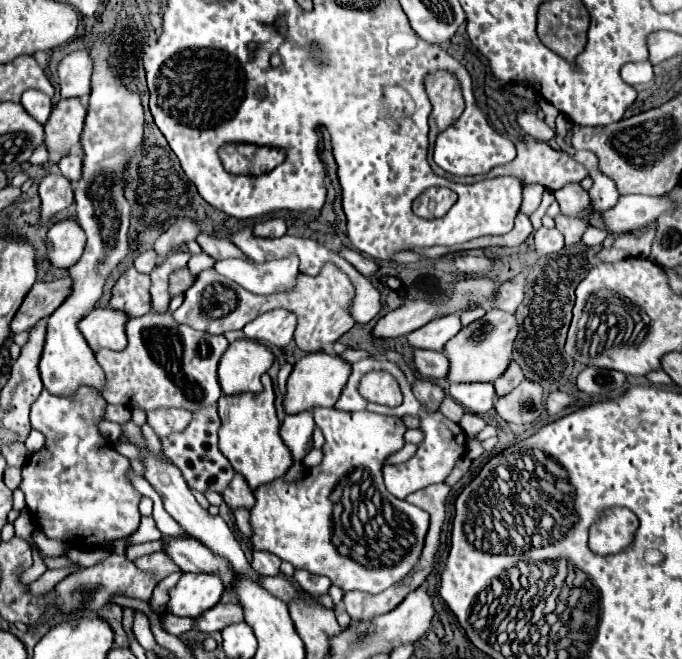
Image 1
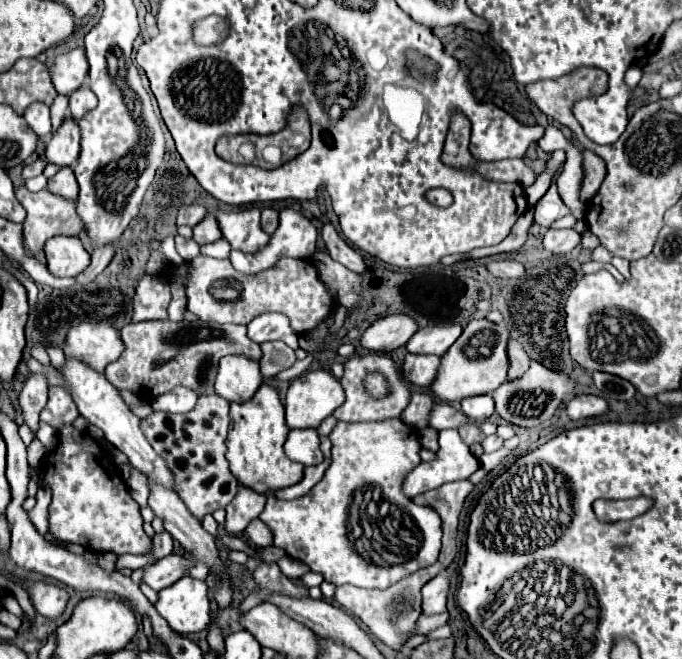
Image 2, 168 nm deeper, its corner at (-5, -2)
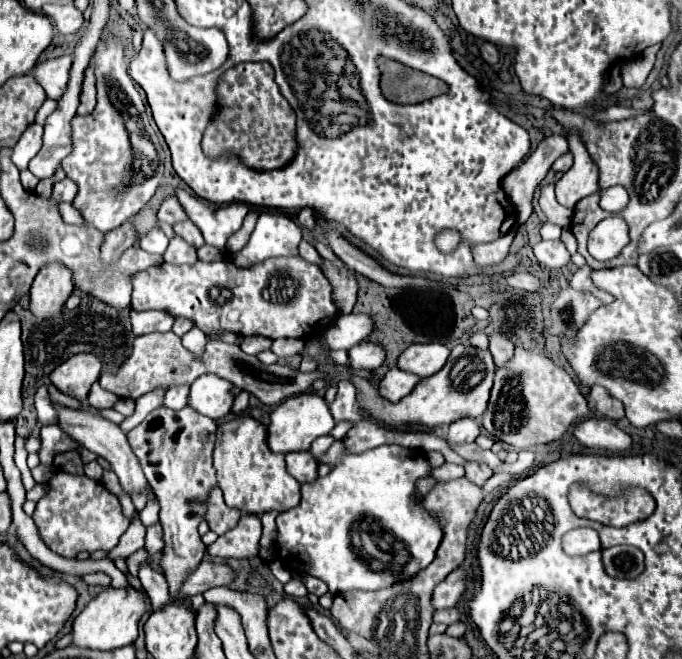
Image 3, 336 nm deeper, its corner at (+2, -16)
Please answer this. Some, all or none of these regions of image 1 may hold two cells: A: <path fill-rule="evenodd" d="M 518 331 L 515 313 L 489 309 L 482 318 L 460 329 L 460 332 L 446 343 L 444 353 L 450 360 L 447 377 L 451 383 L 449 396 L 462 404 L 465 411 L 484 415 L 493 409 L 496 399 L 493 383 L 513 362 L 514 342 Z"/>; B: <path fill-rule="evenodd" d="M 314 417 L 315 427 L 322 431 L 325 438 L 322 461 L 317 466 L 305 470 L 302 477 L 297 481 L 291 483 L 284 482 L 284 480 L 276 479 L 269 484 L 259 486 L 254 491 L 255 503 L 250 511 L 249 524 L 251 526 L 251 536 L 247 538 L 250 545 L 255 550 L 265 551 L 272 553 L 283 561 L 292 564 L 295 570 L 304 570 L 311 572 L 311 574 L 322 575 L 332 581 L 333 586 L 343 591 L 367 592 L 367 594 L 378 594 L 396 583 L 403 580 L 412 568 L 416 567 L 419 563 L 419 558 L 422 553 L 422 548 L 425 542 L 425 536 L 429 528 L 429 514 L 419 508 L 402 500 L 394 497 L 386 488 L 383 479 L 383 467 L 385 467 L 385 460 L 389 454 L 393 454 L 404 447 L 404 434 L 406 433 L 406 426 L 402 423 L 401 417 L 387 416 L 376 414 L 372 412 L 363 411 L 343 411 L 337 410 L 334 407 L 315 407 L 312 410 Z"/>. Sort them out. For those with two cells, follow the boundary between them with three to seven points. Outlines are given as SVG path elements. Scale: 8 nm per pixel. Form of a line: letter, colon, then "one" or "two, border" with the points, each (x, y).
A: two, border (493, 382), (472, 382), (451, 383)
B: one

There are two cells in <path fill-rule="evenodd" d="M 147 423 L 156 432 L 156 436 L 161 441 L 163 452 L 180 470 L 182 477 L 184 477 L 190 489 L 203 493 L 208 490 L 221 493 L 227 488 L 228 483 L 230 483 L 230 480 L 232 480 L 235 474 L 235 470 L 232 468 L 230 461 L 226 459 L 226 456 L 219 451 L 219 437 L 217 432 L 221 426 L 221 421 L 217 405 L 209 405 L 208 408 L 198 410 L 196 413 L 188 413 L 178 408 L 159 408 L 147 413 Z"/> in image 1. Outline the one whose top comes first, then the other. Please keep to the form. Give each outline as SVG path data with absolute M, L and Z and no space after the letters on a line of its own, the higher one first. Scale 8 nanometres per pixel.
M217 405L193 413L190 425L180 433L171 433L161 441L163 452L177 466L188 484L188 487L198 492L208 490L221 493L235 474L230 461L219 451L218 429L221 426Z
M159 408L147 413L147 423L156 432L156 436L162 441L171 433L180 433L186 429L192 421L193 413L188 413L178 408Z

